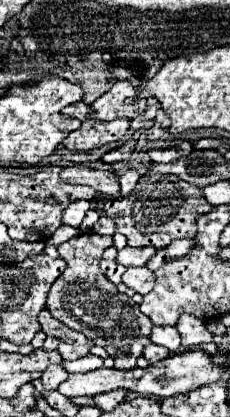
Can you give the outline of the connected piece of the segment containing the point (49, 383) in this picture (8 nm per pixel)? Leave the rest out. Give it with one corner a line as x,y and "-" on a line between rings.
48,366
46,372
42,374
42,384
44,384
44,390
56,390
60,382
64,382
68,376
68,372
60,366

